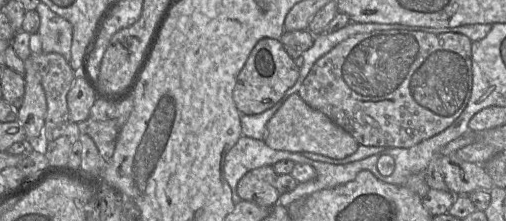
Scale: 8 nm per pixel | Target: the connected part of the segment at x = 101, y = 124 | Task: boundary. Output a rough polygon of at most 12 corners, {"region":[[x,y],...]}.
{"region":[[88,118],[72,133],[88,135],[109,162],[121,128],[113,119]]}

